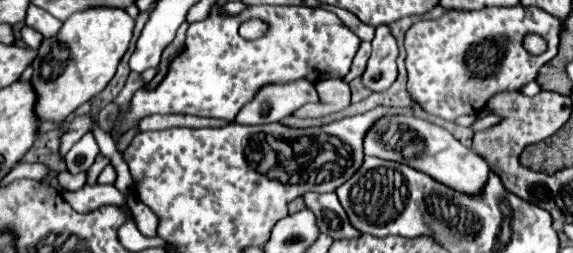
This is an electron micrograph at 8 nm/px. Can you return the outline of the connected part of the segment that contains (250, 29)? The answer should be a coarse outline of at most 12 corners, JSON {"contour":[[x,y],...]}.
{"contour":[[250,19],[241,24],[239,34],[247,40],[262,37],[266,22]]}

